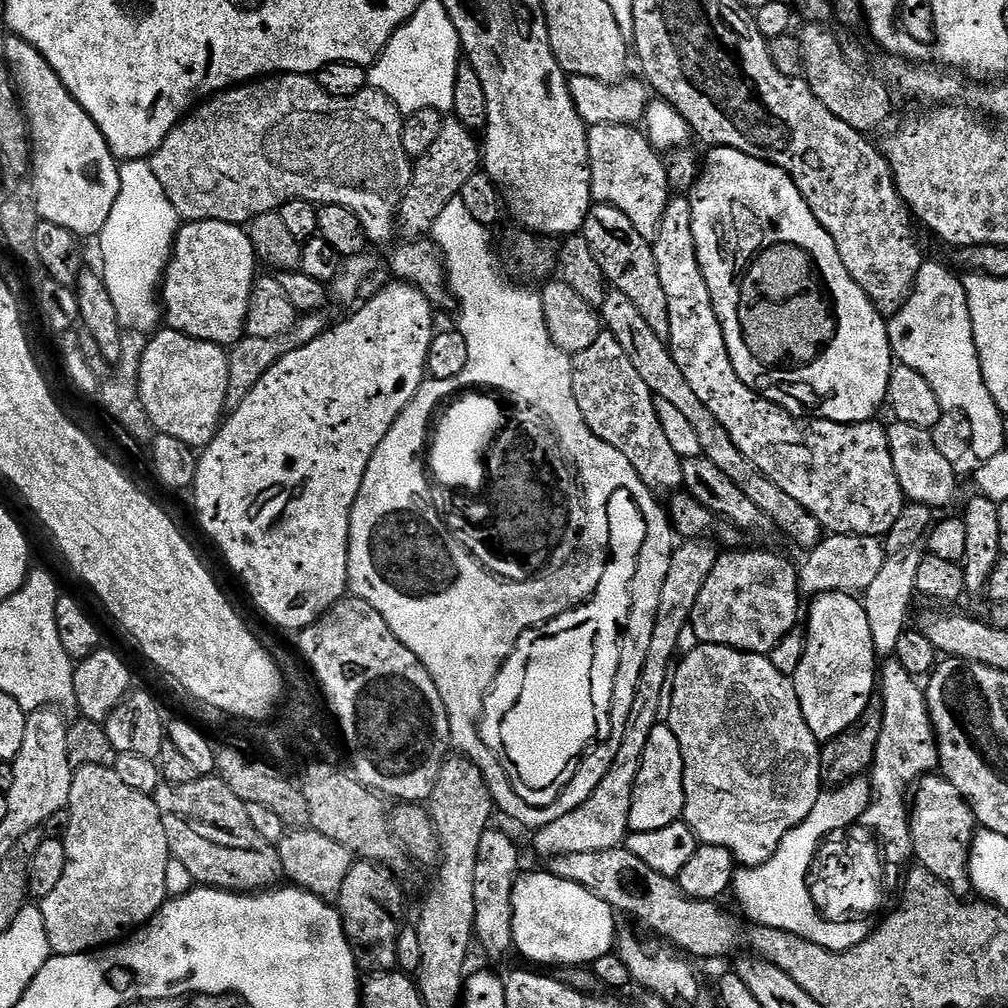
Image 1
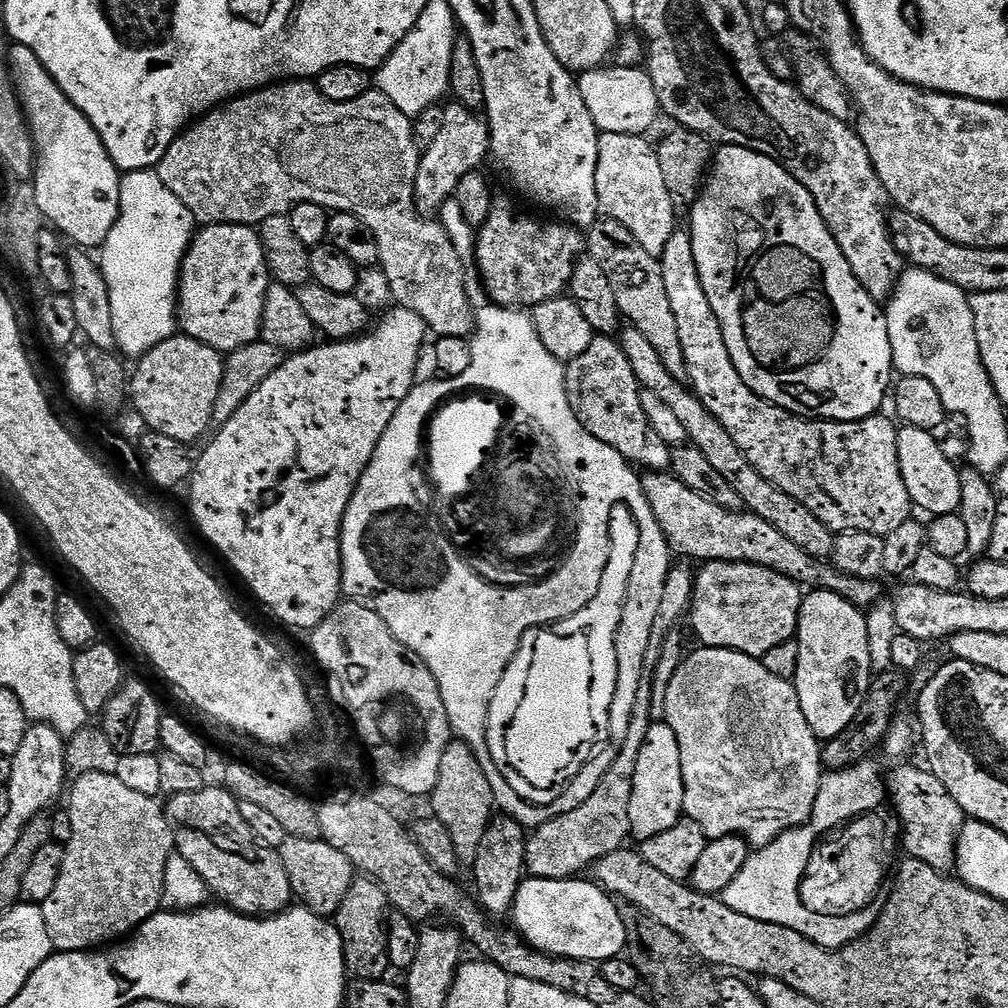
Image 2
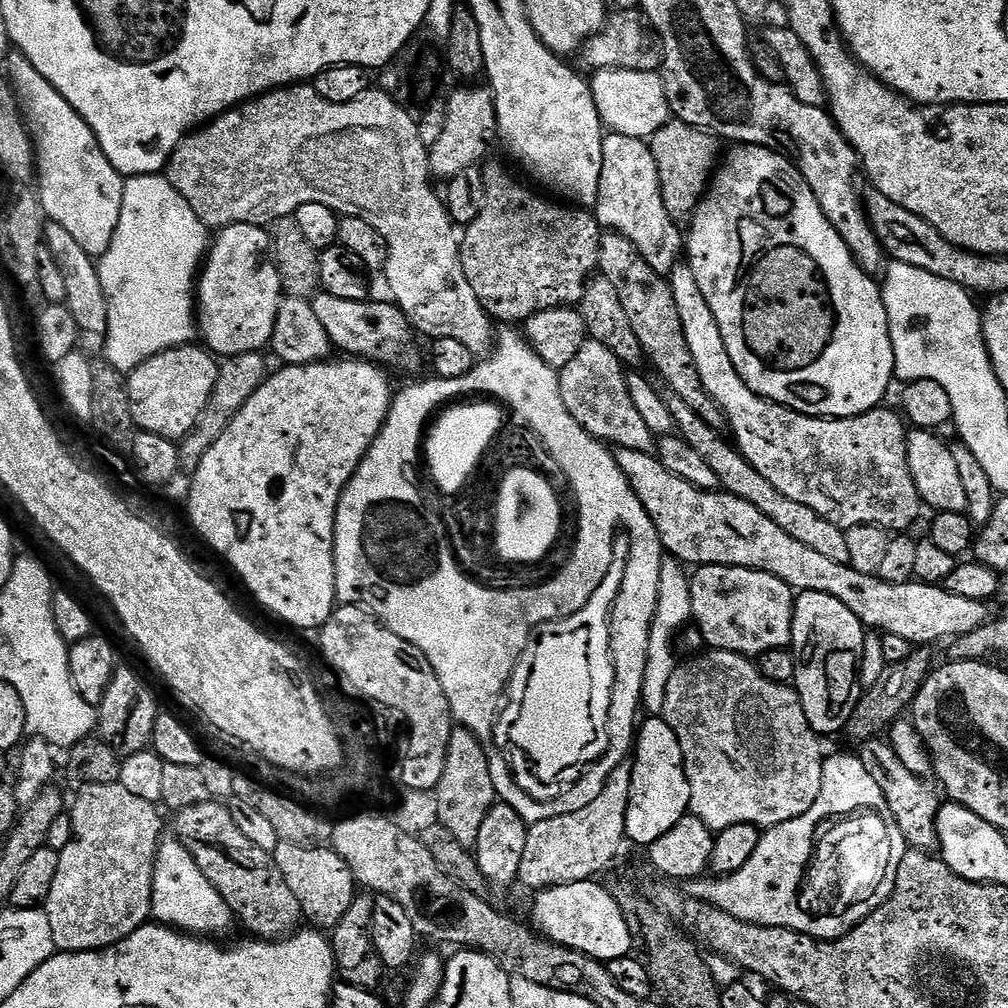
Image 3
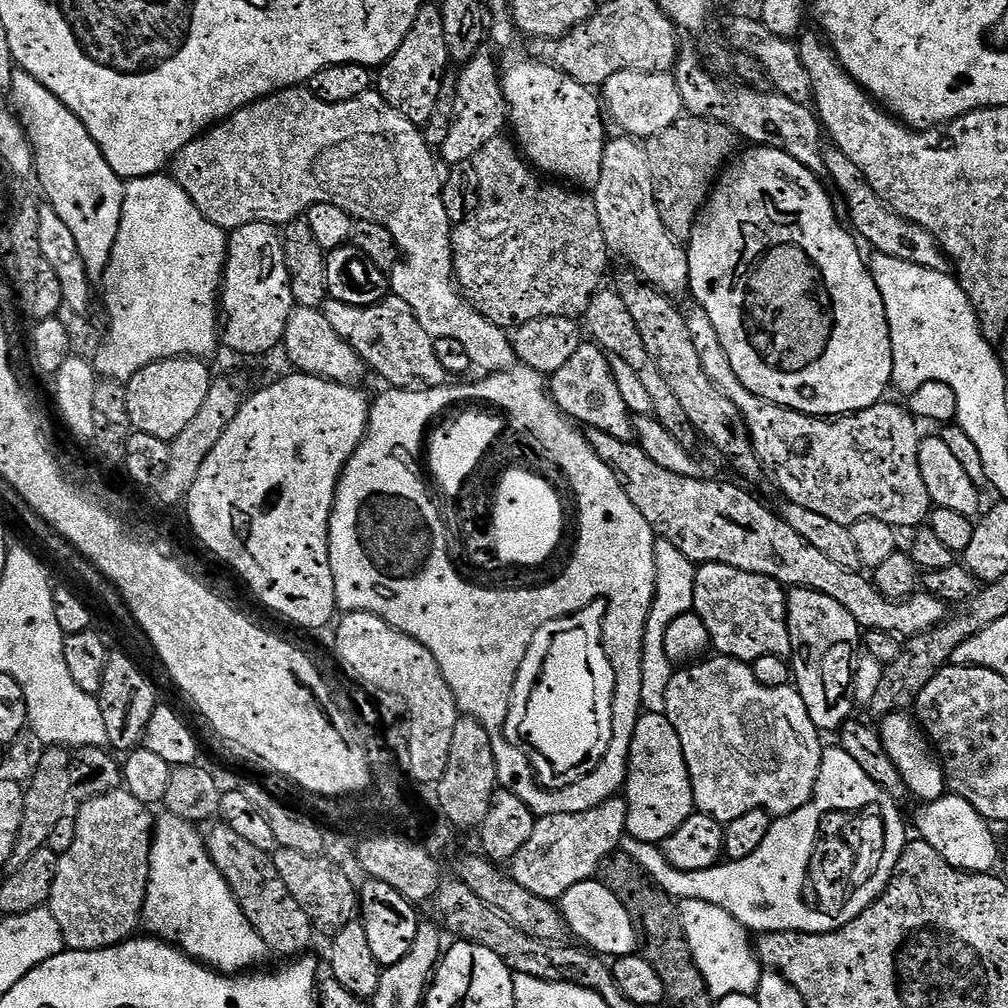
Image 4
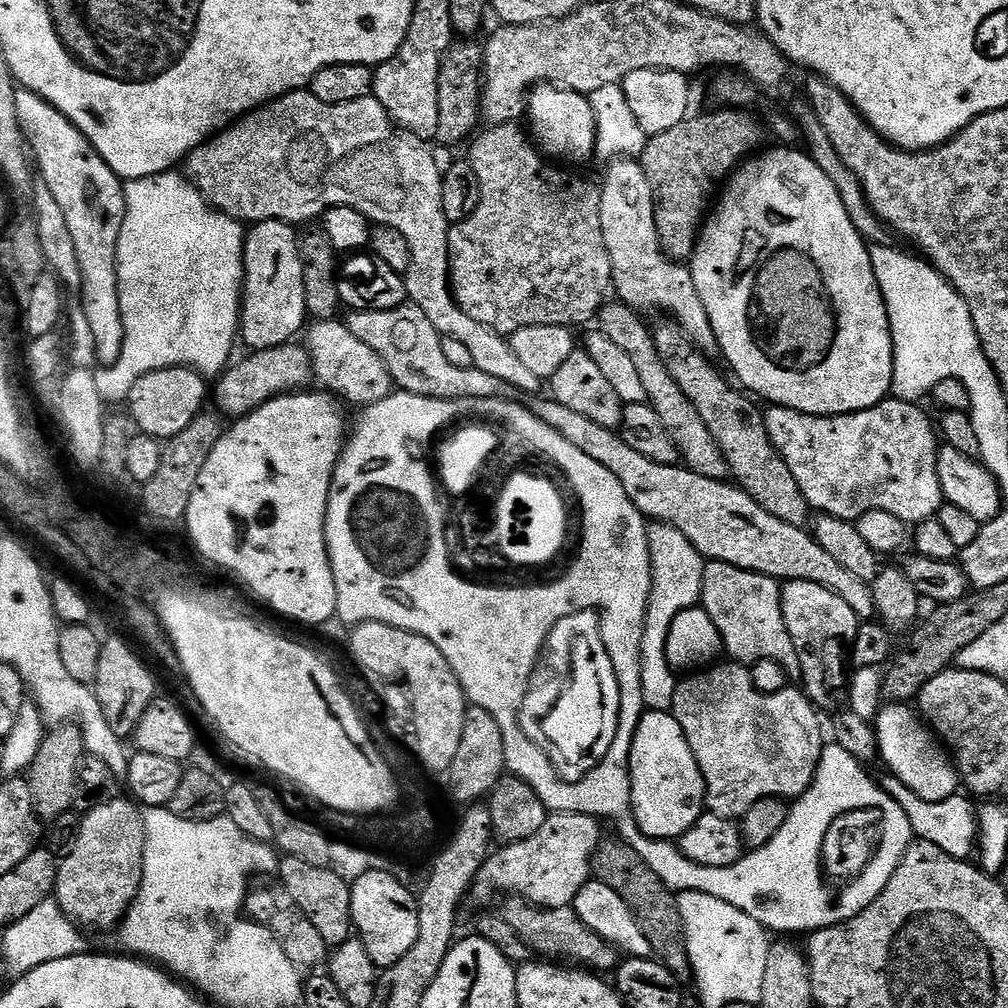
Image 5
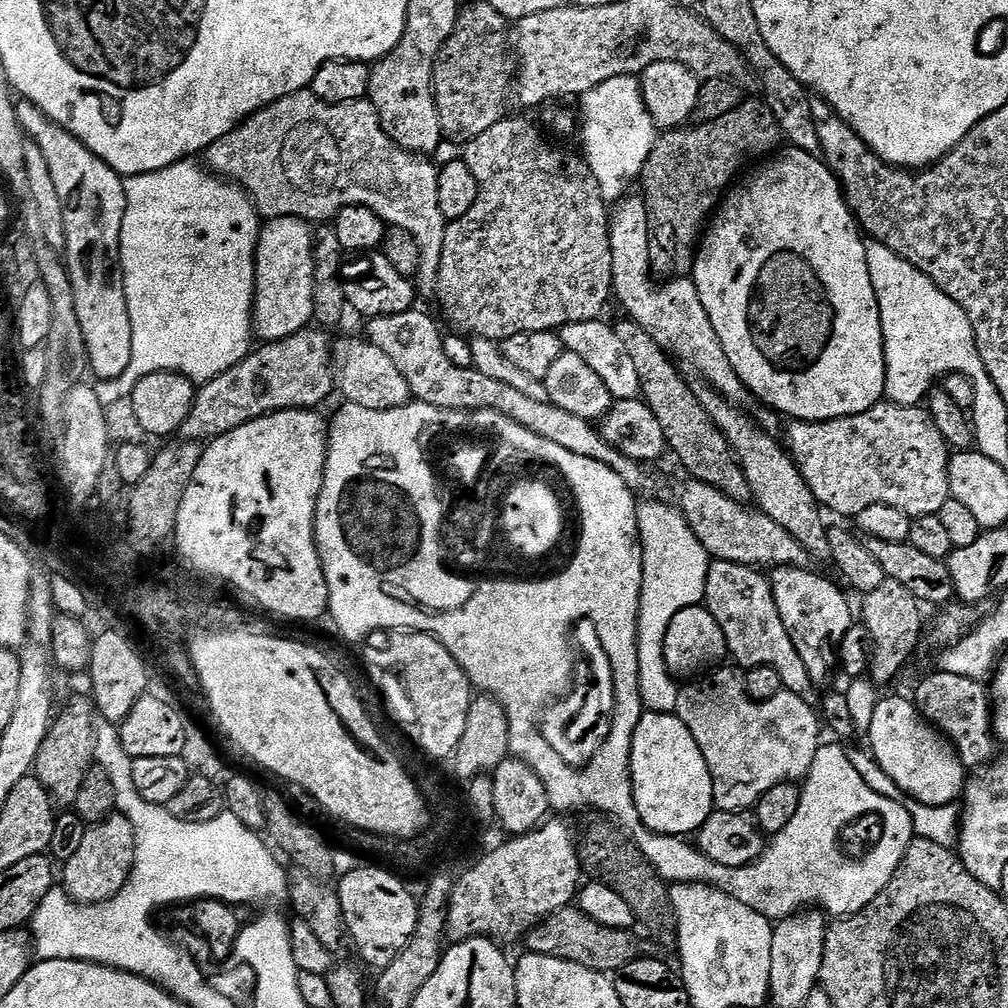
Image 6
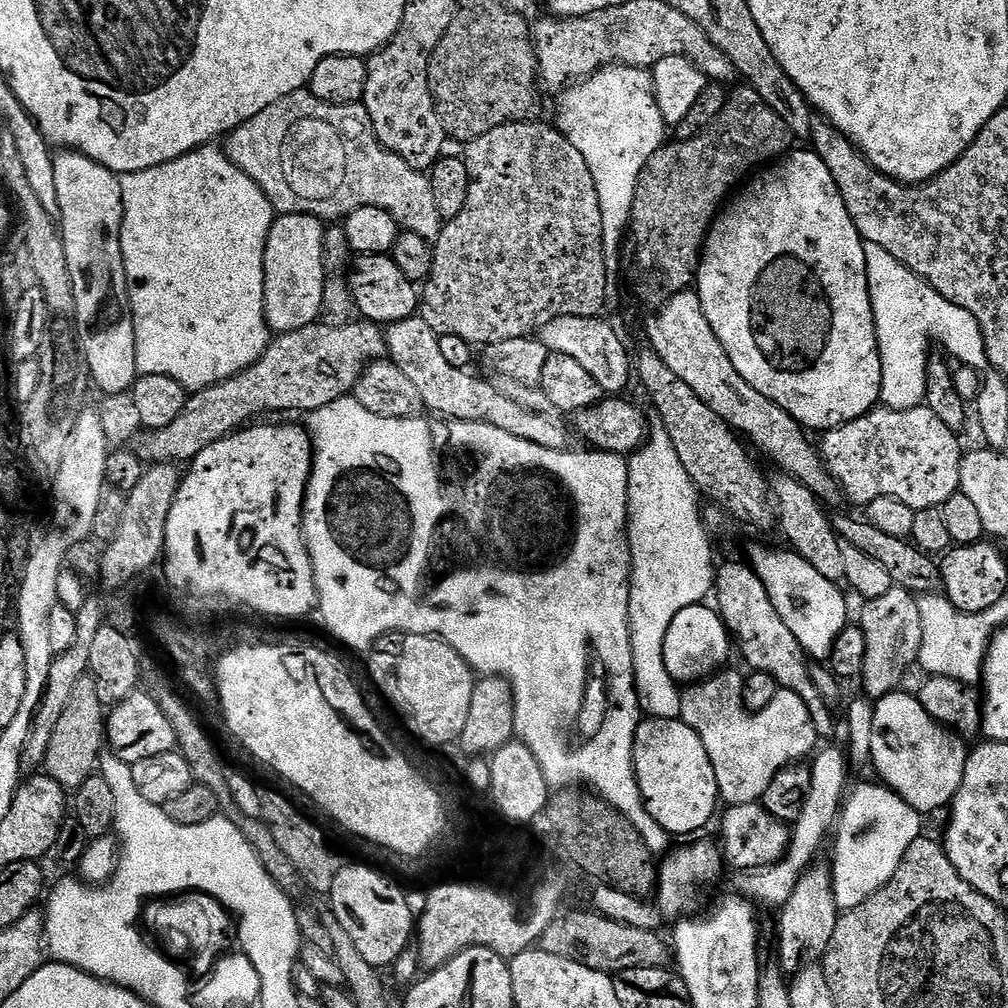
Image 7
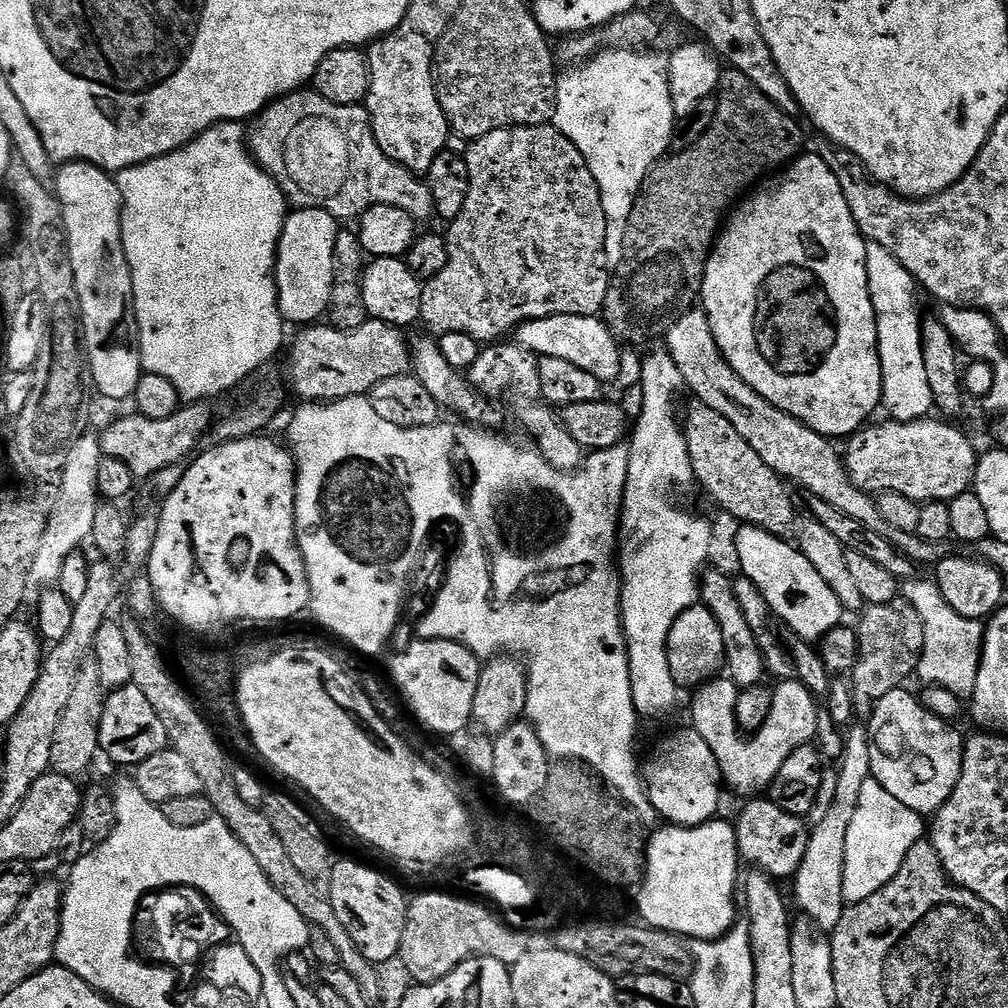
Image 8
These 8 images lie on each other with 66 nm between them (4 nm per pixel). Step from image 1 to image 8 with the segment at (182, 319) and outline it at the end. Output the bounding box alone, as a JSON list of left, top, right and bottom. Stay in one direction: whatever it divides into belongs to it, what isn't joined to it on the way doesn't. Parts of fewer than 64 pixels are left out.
[276,208,341,326]

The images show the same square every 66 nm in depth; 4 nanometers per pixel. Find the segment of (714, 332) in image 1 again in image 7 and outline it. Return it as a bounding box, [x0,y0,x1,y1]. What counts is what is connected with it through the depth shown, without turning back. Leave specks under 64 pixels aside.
[818,406,965,512]

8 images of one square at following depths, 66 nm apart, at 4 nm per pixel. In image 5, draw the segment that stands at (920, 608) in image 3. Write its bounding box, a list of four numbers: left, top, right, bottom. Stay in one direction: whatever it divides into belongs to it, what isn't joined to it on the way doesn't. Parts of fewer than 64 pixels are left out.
[526,399,876,622]

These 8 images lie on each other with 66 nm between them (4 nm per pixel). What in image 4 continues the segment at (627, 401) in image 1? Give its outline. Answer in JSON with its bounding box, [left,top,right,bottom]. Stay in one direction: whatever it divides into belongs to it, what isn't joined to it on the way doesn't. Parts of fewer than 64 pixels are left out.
[550,342,634,440]

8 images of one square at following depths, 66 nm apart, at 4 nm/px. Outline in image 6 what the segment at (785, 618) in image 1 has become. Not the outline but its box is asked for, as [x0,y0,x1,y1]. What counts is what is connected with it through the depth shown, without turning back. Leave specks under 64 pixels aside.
[705,560,822,709]

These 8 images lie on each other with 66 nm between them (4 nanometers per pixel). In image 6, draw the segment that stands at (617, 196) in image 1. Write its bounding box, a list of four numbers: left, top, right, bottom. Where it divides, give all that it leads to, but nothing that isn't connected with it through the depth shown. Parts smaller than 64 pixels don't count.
[608,195,754,406]

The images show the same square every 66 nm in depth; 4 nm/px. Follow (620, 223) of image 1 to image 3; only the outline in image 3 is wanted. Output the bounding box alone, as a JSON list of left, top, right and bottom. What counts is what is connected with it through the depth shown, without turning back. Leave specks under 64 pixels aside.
[599,231,726,429]

